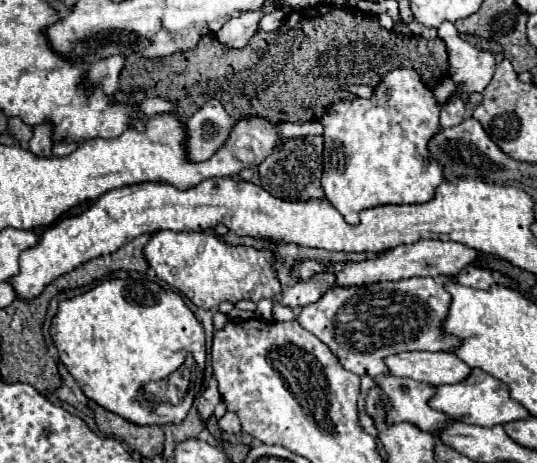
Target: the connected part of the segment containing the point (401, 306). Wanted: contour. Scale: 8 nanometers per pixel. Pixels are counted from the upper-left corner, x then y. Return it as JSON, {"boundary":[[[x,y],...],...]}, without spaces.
{"boundary":[[[412,277],[402,281],[384,281],[364,287],[332,287],[316,303],[310,303],[302,309],[298,323],[324,341],[332,353],[340,359],[342,367],[356,375],[380,375],[388,369],[384,367],[384,355],[394,355],[396,351],[452,351],[458,347],[456,337],[444,337],[440,333],[440,323],[448,313],[450,295],[444,289],[444,283],[450,277]]]}

